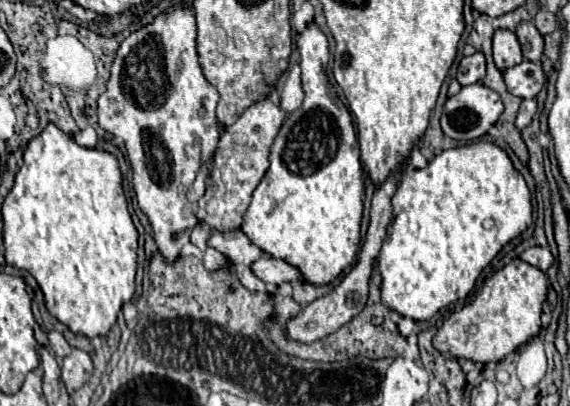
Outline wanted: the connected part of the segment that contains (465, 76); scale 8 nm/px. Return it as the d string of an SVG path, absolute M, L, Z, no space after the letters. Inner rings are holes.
M476 52L472 56L464 56L460 60L460 66L458 66L458 72L456 72L456 80L462 86L476 84L484 76L486 76L486 60L484 60L484 54L482 52Z

